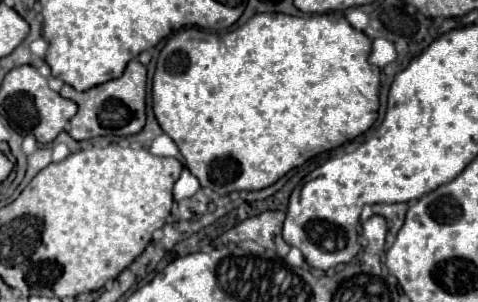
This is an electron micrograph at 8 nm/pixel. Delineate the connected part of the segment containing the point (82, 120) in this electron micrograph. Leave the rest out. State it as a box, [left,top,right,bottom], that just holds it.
[61,60,147,140]

